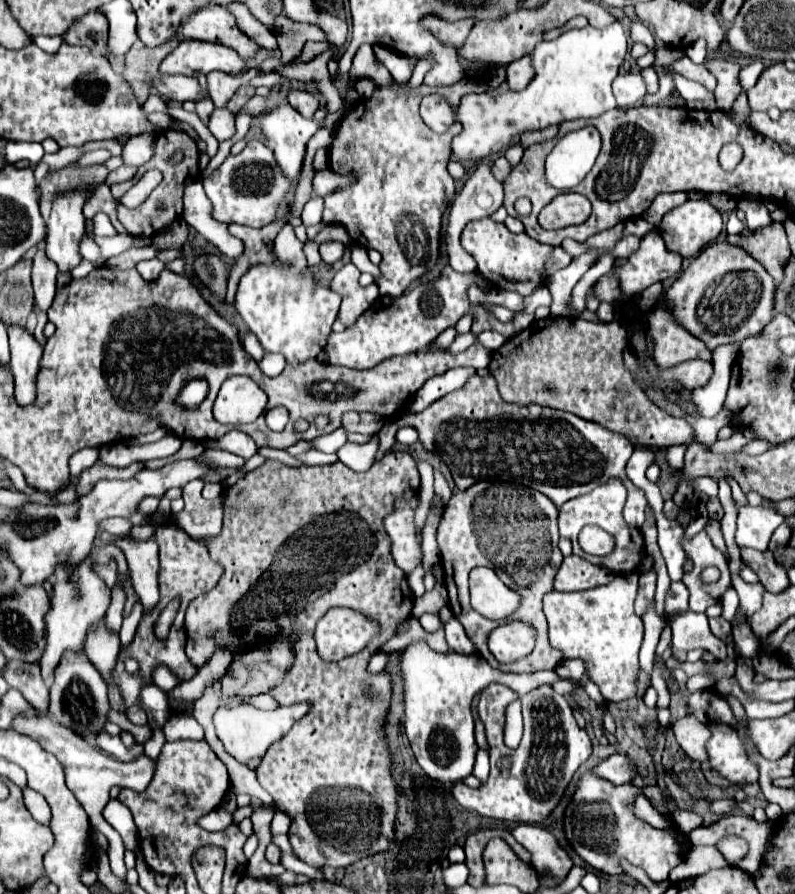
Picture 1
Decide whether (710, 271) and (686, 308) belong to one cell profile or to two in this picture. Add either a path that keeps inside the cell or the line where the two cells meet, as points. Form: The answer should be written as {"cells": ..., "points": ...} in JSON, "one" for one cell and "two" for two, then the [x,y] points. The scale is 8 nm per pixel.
{"cells":"one","points":[[699,289]]}

